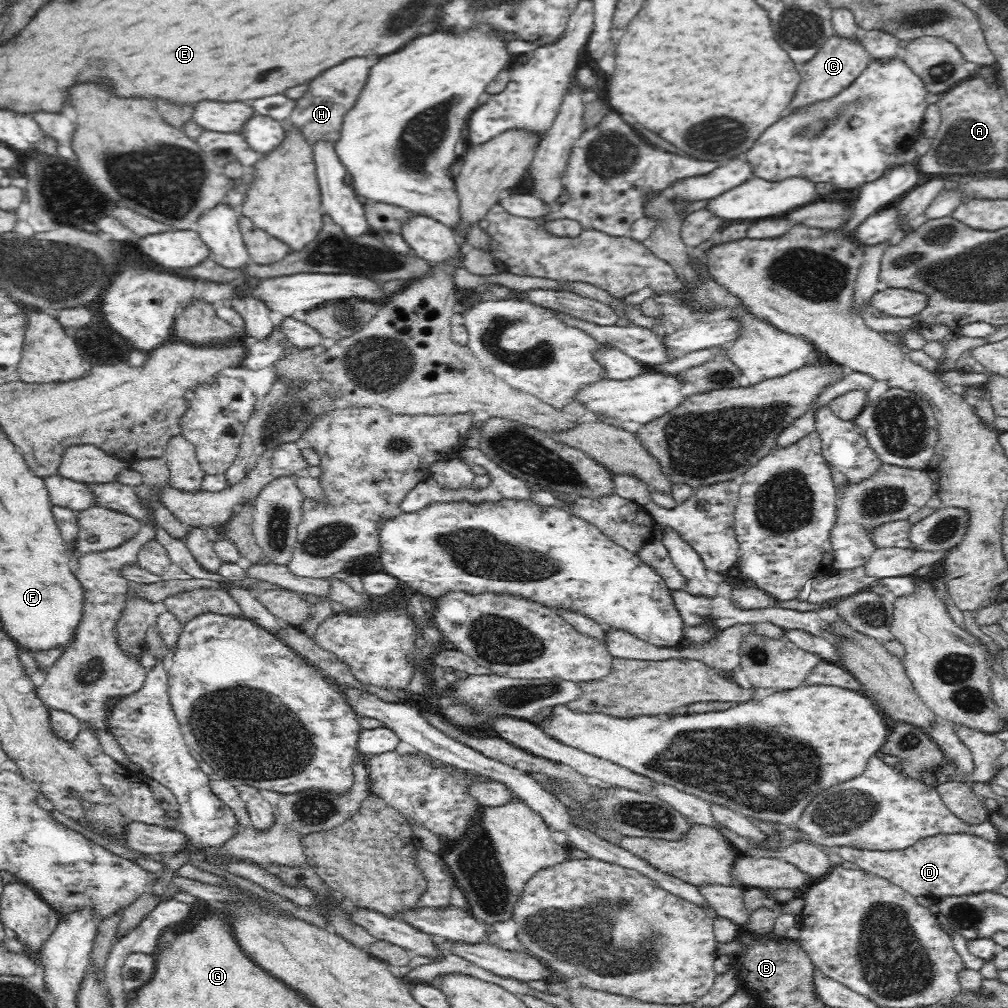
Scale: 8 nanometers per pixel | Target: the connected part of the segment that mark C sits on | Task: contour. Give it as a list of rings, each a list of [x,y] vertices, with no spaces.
[[[832,35],[830,40],[824,41],[822,48],[814,53],[812,60],[798,64],[801,80],[792,100],[792,112],[800,111],[800,108],[809,107],[820,101],[830,100],[840,94],[844,88],[853,83],[853,80],[856,80],[856,77],[861,75],[861,72],[866,70],[868,62],[870,62],[870,55],[861,40]]]

